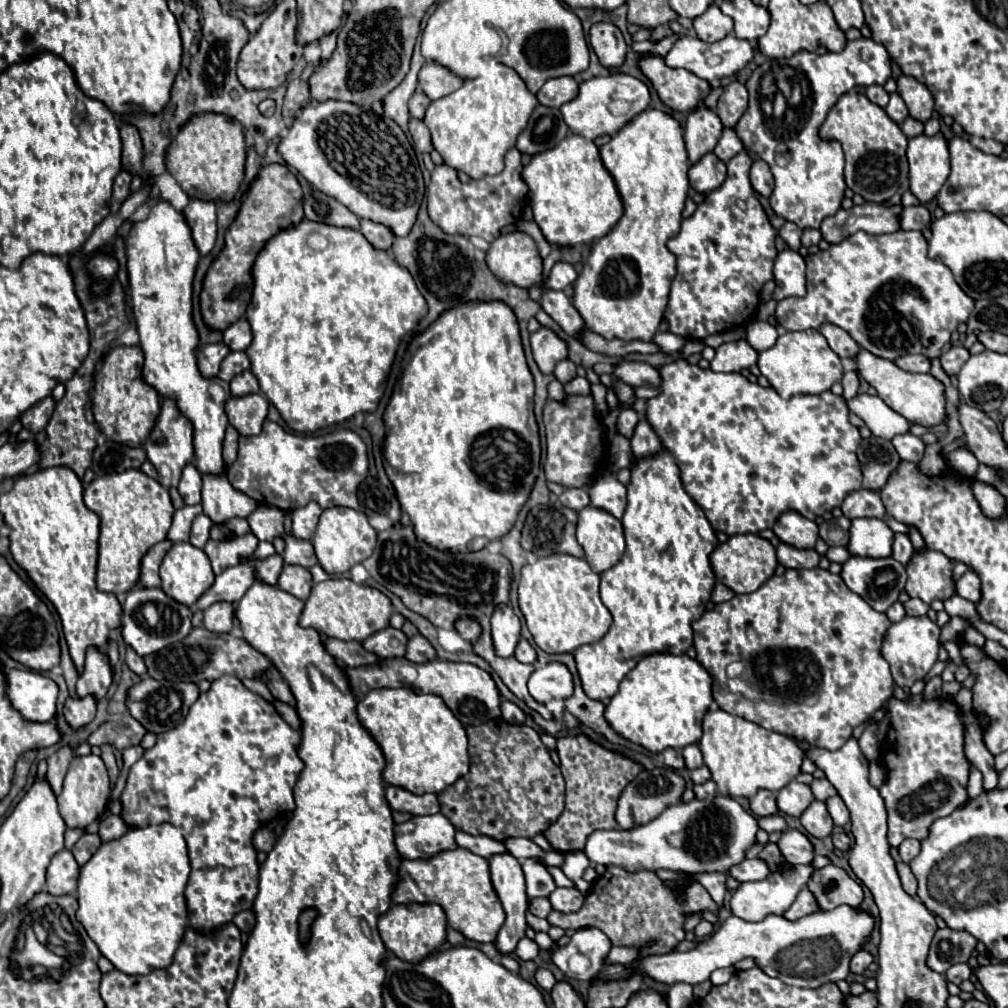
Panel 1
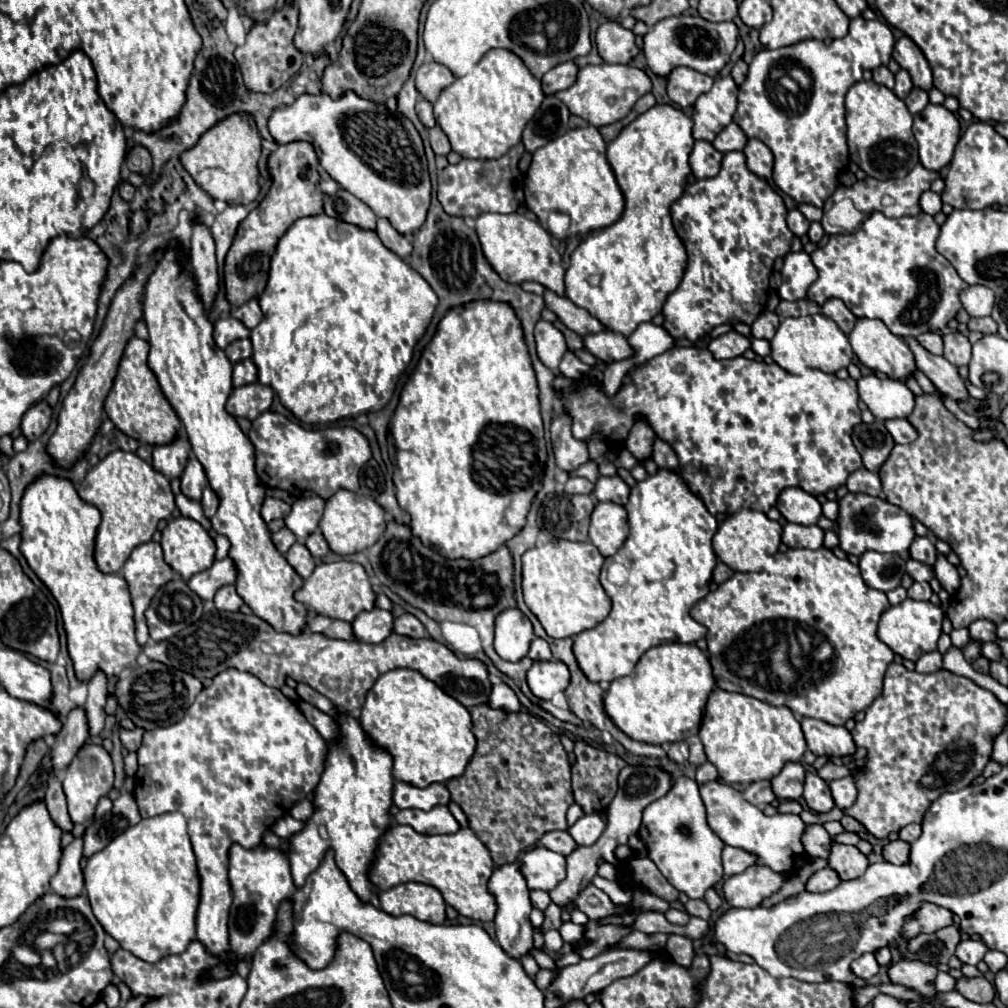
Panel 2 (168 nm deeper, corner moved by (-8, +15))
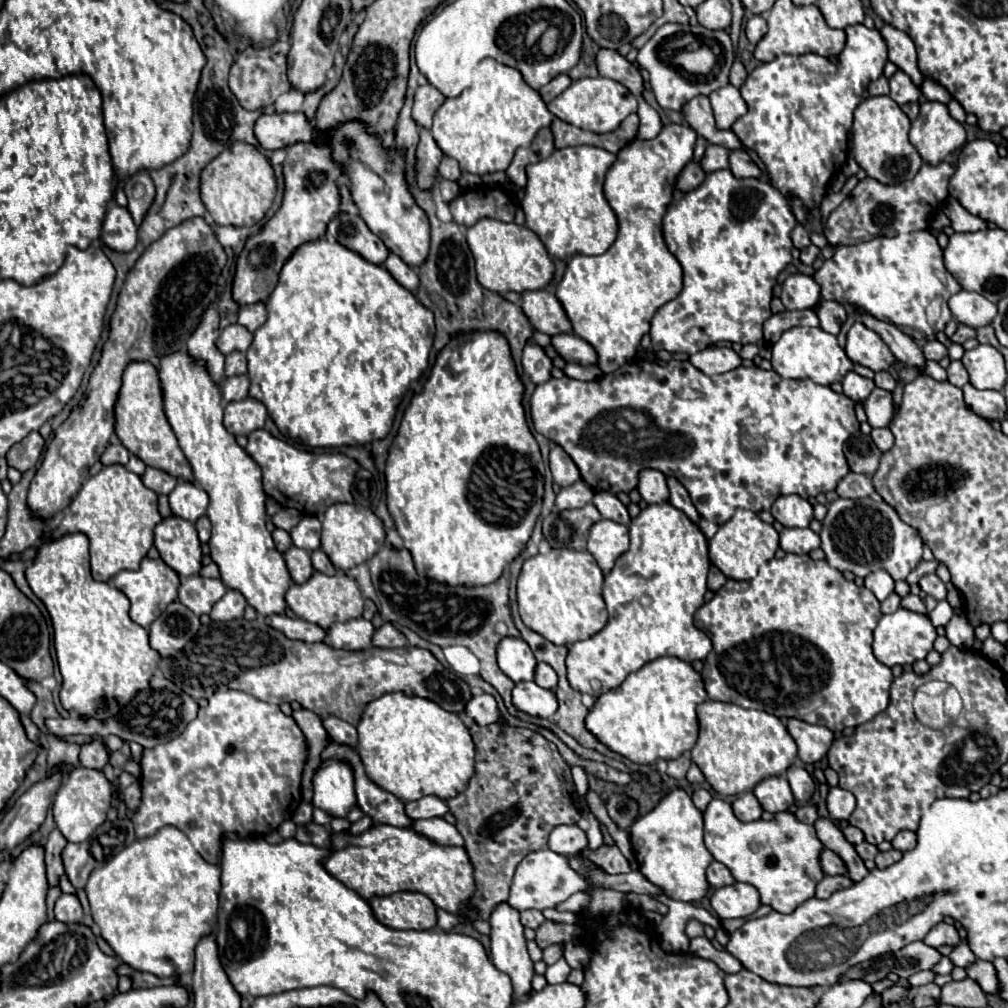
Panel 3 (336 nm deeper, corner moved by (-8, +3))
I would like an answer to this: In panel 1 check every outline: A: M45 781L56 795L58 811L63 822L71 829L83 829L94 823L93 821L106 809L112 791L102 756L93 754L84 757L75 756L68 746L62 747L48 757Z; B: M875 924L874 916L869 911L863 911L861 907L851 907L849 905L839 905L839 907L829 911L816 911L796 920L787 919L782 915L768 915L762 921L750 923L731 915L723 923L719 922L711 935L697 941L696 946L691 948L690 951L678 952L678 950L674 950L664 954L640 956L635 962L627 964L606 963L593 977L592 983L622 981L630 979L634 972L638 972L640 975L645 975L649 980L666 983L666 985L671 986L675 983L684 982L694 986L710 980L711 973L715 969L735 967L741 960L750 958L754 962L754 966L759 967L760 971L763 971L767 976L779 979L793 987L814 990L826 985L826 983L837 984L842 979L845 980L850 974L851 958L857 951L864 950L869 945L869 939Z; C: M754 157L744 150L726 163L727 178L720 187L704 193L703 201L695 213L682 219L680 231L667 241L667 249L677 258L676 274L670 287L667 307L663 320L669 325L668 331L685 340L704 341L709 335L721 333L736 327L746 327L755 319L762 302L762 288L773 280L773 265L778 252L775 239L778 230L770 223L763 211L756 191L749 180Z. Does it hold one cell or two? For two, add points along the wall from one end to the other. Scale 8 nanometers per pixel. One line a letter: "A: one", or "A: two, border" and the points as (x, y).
A: two, border (74, 755), (67, 767), (60, 793), (56, 796)
B: one
C: one

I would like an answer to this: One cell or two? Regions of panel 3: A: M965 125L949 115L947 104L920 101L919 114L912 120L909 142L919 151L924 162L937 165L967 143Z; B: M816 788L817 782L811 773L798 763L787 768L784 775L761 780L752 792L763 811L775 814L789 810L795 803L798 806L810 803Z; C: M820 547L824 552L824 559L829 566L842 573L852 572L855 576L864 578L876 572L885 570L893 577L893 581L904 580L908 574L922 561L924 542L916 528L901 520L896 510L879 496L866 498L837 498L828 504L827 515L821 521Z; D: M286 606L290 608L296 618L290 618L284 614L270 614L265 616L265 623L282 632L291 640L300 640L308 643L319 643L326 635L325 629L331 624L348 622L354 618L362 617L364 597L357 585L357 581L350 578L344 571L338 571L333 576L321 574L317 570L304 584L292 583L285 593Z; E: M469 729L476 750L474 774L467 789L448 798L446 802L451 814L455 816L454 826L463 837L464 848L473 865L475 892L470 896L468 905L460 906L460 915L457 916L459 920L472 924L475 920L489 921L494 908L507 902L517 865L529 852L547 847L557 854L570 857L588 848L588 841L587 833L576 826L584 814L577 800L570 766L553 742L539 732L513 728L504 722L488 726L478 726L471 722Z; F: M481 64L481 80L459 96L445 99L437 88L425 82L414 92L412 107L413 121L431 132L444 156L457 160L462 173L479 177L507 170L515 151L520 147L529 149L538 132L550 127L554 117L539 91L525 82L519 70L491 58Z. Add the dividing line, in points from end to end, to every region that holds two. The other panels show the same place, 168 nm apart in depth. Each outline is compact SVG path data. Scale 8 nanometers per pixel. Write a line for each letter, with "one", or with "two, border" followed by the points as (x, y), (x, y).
A: one
B: two, border (784, 774), (790, 788), (796, 802)
C: one
D: two, border (297, 617), (316, 623), (324, 629)
E: two, border (576, 824), (561, 823), (557, 825), (549, 833), (546, 846)
F: two, border (445, 99), (434, 112), (430, 131)

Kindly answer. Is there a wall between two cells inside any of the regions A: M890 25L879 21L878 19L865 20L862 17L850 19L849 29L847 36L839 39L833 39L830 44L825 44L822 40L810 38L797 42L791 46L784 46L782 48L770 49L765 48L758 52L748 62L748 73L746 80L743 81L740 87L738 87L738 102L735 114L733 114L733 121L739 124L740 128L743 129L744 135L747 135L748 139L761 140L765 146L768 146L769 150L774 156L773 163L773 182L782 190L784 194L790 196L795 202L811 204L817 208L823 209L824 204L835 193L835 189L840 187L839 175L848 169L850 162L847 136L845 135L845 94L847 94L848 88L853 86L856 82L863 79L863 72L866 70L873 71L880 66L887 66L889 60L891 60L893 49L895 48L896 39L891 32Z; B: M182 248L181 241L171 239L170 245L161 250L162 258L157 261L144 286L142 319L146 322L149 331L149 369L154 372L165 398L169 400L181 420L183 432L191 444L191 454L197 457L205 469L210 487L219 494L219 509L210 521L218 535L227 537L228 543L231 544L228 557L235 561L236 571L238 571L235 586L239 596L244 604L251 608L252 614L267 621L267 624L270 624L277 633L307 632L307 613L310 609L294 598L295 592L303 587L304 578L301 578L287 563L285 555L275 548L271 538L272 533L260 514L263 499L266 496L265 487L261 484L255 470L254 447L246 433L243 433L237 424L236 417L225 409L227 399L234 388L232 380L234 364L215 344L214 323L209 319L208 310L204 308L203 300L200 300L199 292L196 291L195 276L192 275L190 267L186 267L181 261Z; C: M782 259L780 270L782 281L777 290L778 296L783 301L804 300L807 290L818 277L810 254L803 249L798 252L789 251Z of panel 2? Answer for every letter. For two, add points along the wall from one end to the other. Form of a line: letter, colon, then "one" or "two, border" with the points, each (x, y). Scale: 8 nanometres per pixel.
A: one
B: one
C: one

